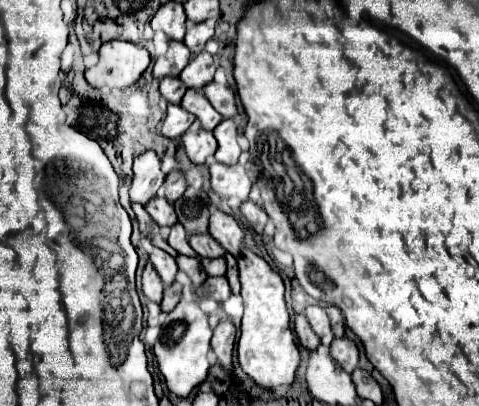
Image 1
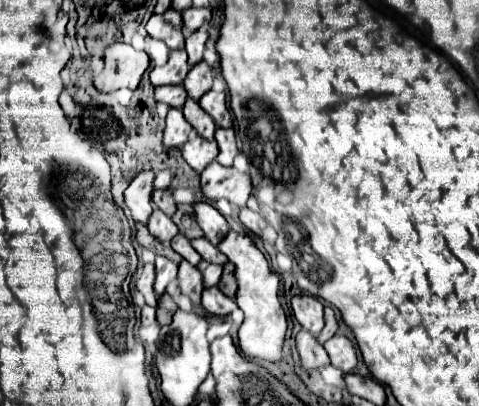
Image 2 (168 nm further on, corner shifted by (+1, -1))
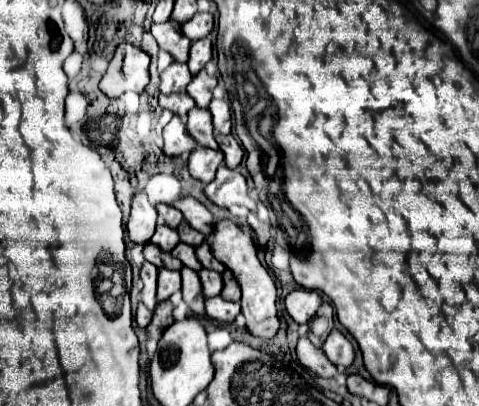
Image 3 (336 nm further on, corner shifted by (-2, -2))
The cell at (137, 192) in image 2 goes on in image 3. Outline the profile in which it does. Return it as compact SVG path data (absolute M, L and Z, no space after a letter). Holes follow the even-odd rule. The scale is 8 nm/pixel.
M145 192L135 194L131 202L131 216L127 222L129 238L135 244L147 244L155 232L155 222L157 222L157 210L147 200L147 194Z

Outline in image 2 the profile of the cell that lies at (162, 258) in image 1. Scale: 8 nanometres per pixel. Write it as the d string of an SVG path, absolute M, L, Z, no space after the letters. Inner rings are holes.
M156 257L156 283L154 283L154 291L156 291L158 297L164 293L168 283L176 279L176 273L178 273L178 265L174 261L168 261L166 257Z

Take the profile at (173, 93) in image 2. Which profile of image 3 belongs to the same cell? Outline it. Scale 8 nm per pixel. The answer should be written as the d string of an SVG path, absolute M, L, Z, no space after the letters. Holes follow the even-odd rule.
M183 90L183 92L179 92L179 94L161 94L161 96L159 96L159 104L161 104L161 108L167 108L167 110L171 110L173 114L185 118L187 112L195 106L195 100Z

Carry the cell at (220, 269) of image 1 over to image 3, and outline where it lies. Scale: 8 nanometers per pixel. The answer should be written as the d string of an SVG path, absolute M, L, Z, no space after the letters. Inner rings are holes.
M199 270L199 278L201 278L201 284L203 284L203 294L205 298L211 298L211 296L217 296L223 288L223 278L219 272L215 270Z

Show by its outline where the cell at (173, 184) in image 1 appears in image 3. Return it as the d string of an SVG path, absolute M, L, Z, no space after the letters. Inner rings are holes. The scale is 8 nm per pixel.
M157 204L157 212L163 218L163 222L171 228L177 228L179 222L183 220L183 214L179 210L175 210L173 206L167 206L167 204Z

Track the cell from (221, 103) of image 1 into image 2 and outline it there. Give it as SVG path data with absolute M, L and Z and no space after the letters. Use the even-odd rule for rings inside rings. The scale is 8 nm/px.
M208 91L202 99L200 99L200 107L214 119L214 123L218 127L232 127L232 115L228 111L228 105L226 105L226 95L224 93L214 93L214 91Z

